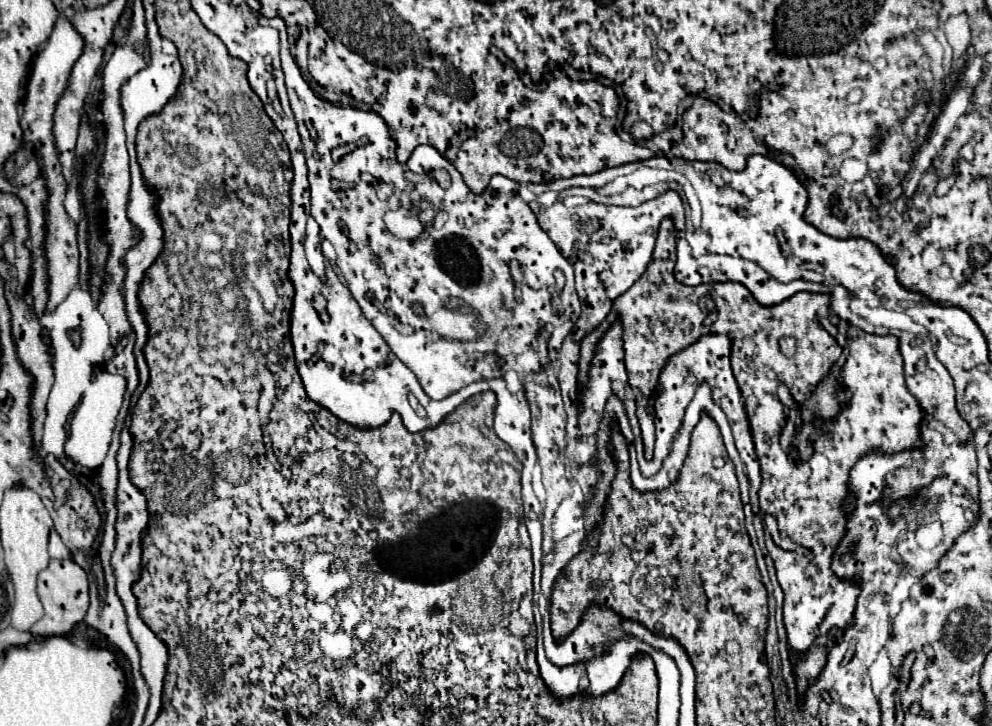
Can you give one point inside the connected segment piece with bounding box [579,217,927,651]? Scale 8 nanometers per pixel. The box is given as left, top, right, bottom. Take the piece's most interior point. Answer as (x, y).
(811, 500)

